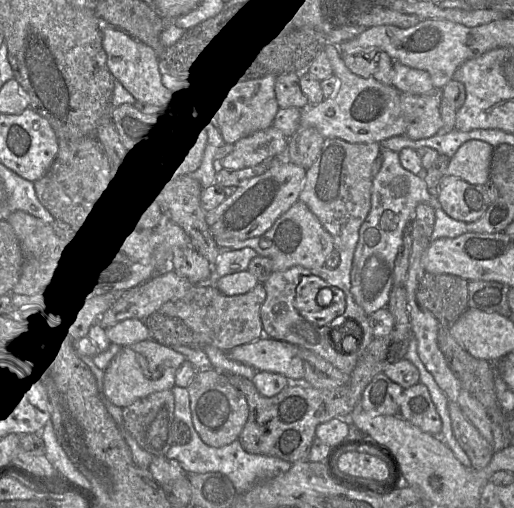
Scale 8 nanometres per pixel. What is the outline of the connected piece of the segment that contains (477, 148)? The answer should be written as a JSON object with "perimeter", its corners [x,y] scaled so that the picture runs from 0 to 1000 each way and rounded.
{"perimeter":[[[936,276],[903,280],[875,311],[870,346],[891,348],[920,364],[944,364],[953,352],[953,325],[961,289]]]}

